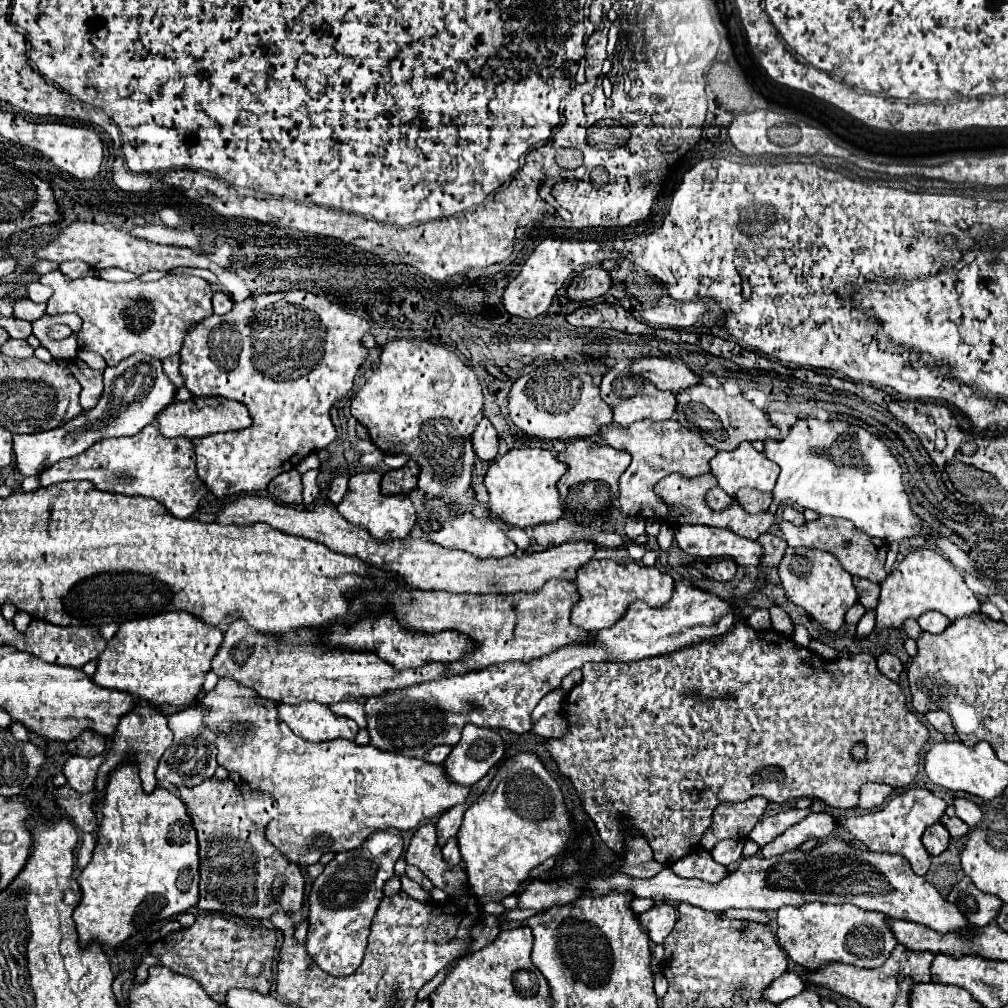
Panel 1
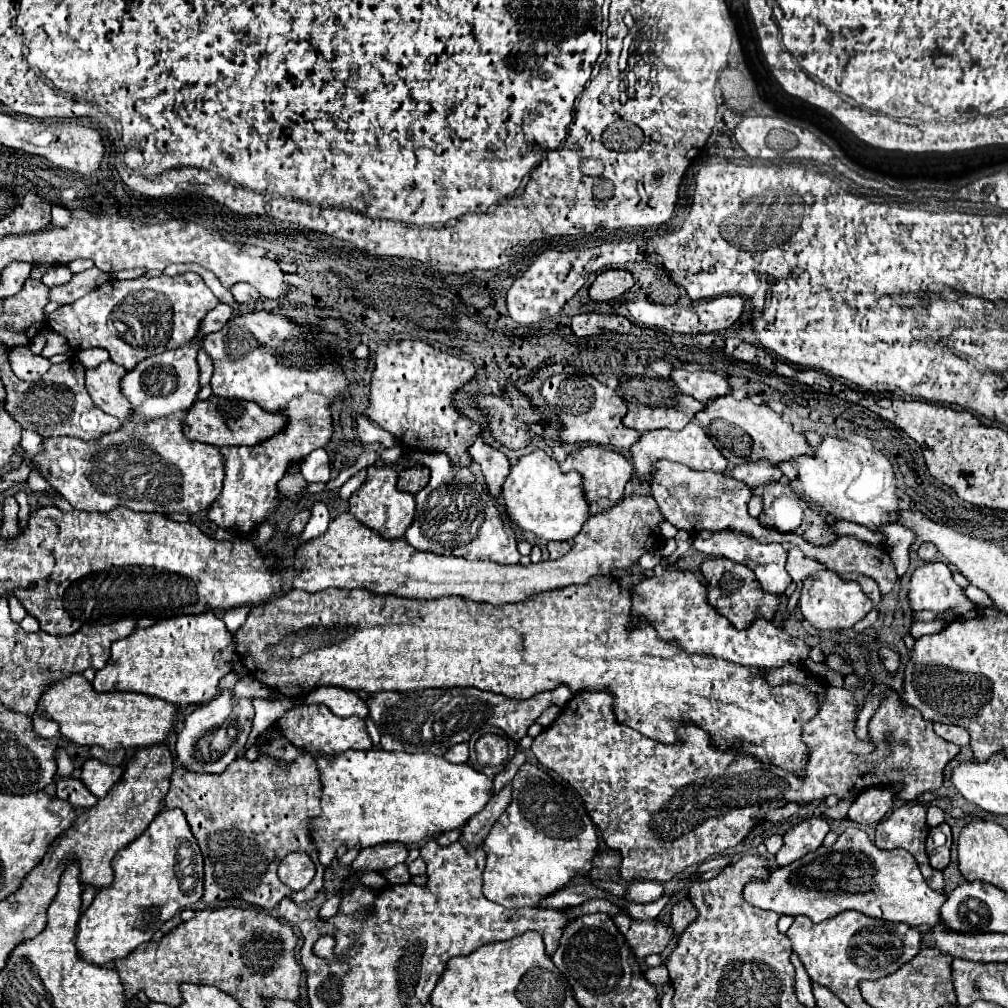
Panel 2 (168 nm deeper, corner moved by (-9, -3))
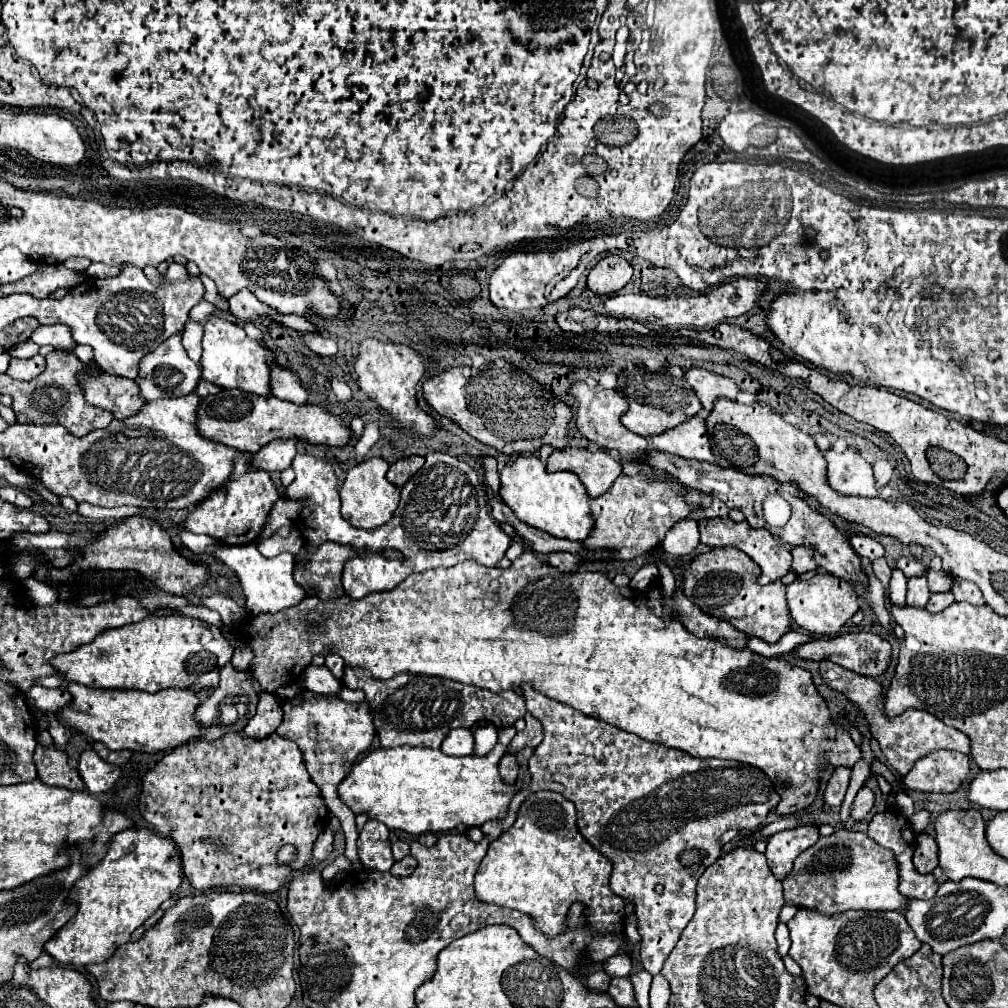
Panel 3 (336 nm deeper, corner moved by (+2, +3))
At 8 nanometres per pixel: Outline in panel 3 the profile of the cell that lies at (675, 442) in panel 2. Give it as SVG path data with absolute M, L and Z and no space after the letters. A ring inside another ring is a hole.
M694 416L666 430L664 434L650 436L650 444L654 450L676 454L680 458L714 462L714 454L710 450L710 442L706 436L706 426L700 416Z

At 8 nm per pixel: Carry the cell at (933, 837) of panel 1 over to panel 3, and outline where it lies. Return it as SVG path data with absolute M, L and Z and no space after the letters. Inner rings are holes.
M920 832L916 836L916 846L914 846L914 866L918 872L926 874L932 872L938 866L938 844L936 840L926 834Z

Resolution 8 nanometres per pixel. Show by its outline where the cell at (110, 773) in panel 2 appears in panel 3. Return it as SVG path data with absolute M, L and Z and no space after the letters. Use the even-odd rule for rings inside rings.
M84 750L80 754L80 762L78 762L78 772L86 784L86 790L90 794L102 794L108 792L110 788L116 786L118 778L120 778L120 768L104 762L94 750Z

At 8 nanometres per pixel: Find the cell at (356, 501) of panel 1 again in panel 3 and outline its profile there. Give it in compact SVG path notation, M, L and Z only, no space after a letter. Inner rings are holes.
M368 458L346 474L346 480L340 488L340 500L342 500L342 516L352 526L364 530L376 530L394 516L394 510L398 508L400 500L400 490L398 486L386 480L386 472L388 472L388 462L384 458Z

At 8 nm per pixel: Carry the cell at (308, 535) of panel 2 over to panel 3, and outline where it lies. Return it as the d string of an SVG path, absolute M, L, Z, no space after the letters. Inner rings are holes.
M186 530L182 532L182 542L184 542L184 546L188 546L194 552L212 552L212 554L216 554L220 562L224 562L226 566L230 566L238 574L240 586L246 594L246 612L250 616L256 616L258 612L280 612L284 608L290 608L290 606L298 604L306 596L304 590L292 578L294 556L290 552L278 554L276 558L266 558L258 552L254 542L246 544L246 546L228 546L228 544L216 546L210 536L190 534Z

